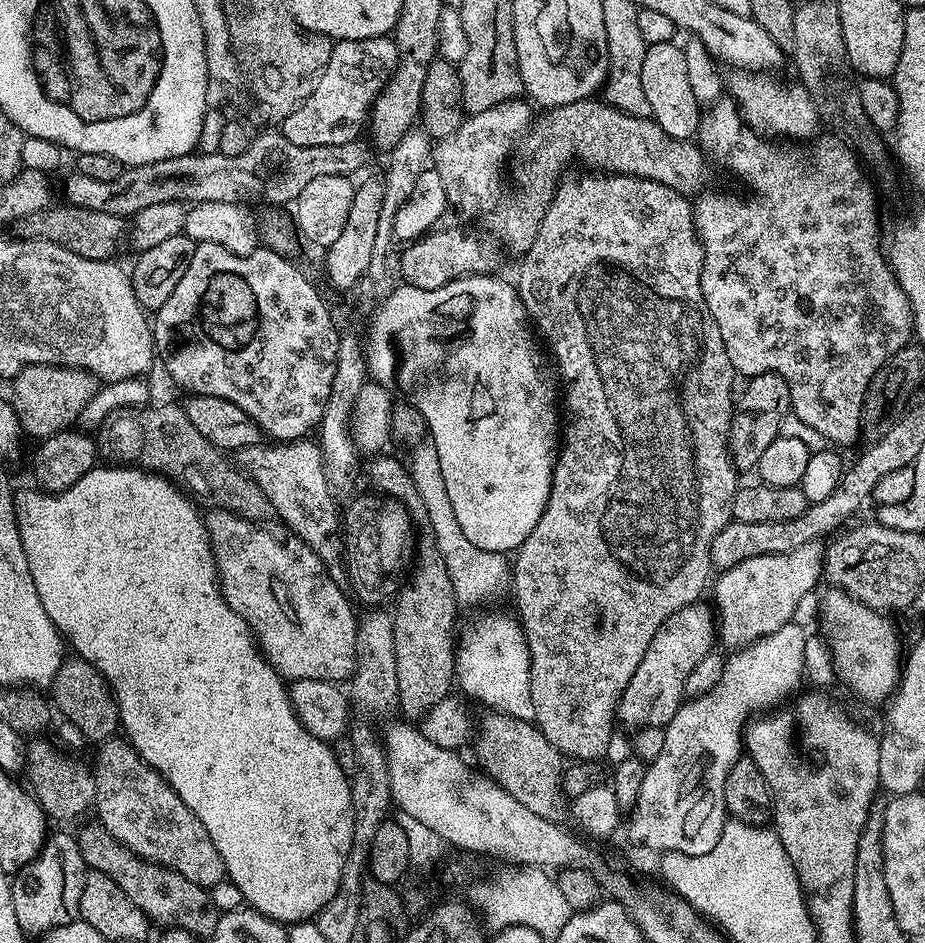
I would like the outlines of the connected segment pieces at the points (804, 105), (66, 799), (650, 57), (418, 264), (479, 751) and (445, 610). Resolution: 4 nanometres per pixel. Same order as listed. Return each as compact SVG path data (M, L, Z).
M768 70L737 76L740 77L733 82L731 95L736 101L736 107L739 108L741 116L744 117L744 123L753 132L763 134L768 138L789 136L792 140L804 140L803 142L811 141L817 135L816 112L818 112L818 105L801 83L783 84L776 77L779 75Z
M36 738L26 748L26 773L31 791L40 803L45 817L52 820L76 820L93 811L96 802L96 777L91 767L86 768L76 760L63 760L61 749L55 743Z
M679 43L650 44L642 65L642 91L650 102L651 119L656 121L670 138L692 140L700 131L702 106L694 98L686 70L686 54Z
M442 228L411 241L400 252L400 280L418 290L438 290L463 276L487 276L497 271L502 249L491 235L479 236L464 228Z
M497 710L489 711L488 714L489 716L481 724L479 721L478 731L474 736L476 756L488 767L487 775L503 786L511 796L518 798L518 802L522 802L522 806L534 810L534 814L538 814L538 818L546 818L555 824L564 822L564 819L567 821L570 816L570 800L564 791L565 757L561 756L558 749L542 735L535 723L510 718Z
M388 455L373 456L367 461L368 476L372 479L373 486L371 487L373 489L379 490L385 496L392 496L394 499L400 500L408 508L415 531L418 533L414 553L416 573L409 578L408 585L406 585L406 580L406 583L399 589L398 595L395 597L393 632L394 657L397 658L398 694L400 695L398 708L399 711L404 711L403 719L405 721L420 722L426 714L430 714L430 710L434 710L434 706L438 706L438 702L442 702L442 698L449 696L454 688L456 653L454 640L452 644L452 627L456 624L458 603L450 582L450 575L446 570L446 564L442 560L438 544L435 542L434 531L431 530L430 520L426 514L426 506L423 505L422 498L419 497L418 490L415 489L409 469L403 463L400 465L394 457Z

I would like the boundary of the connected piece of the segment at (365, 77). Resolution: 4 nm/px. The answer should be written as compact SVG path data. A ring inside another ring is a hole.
M388 36L333 43L330 62L318 78L310 98L282 122L282 132L297 146L329 146L361 139L369 112L396 68L398 50Z

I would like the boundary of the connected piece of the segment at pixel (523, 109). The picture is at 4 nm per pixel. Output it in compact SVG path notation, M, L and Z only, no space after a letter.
M517 98L515 100L507 100L506 103L499 104L498 106L490 106L490 110L473 112L467 117L466 130L463 127L454 130L454 134L450 134L450 138L439 141L431 149L430 160L439 177L442 178L448 203L453 209L456 207L460 211L462 219L472 220L479 212L484 212L484 214L491 213L492 209L496 207L498 201L501 199L500 179L504 176L504 163L507 162L508 155L511 152L513 155L514 149L517 147L521 137L534 124L531 107L533 108L533 105L527 99Z

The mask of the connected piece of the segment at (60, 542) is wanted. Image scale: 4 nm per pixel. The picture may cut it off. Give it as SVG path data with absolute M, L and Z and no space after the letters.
M97 466L66 490L35 491L25 496L17 495L14 503L22 550L26 550L26 562L38 590L38 598L67 647L71 651L73 648L79 659L97 668L111 688L120 711L120 728L128 743L171 786L174 794L178 794L178 798L190 806L198 822L206 826L206 834L210 834L210 842L214 842L224 863L227 879L238 886L247 907L255 908L257 912L285 926L316 918L338 891L343 863L350 854L354 838L350 777L344 773L342 766L338 766L335 751L325 741L314 738L306 726L302 726L292 708L284 677L268 665L268 659L252 635L251 626L238 618L234 610L230 610L226 598L220 593L216 559L212 553L212 543L208 541L208 528L201 509L165 476L127 466Z

